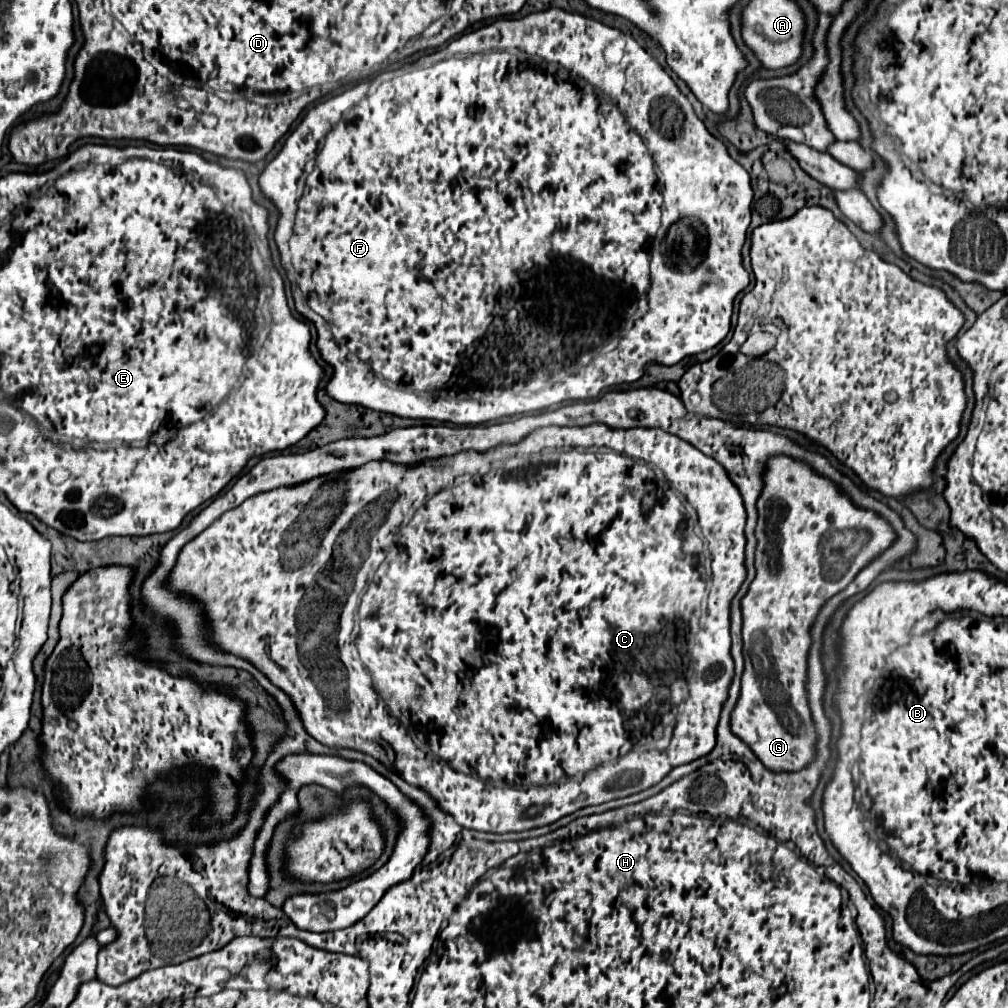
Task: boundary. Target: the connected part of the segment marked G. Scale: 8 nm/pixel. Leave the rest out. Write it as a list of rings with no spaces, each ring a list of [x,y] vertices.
[[[777,456],[771,458],[771,462],[767,462],[767,470],[765,470],[765,488],[761,492],[761,498],[757,502],[759,508],[759,520],[757,520],[757,528],[755,528],[755,536],[757,536],[757,552],[755,552],[755,568],[757,568],[757,576],[749,588],[749,592],[745,594],[745,598],[741,600],[741,608],[743,608],[743,656],[745,656],[745,672],[741,678],[741,696],[737,700],[737,706],[731,714],[731,730],[735,736],[739,736],[745,744],[751,746],[751,750],[755,752],[755,756],[769,768],[769,770],[801,770],[813,756],[815,756],[815,730],[813,730],[813,722],[811,722],[811,714],[807,708],[807,692],[805,692],[805,668],[807,668],[807,654],[805,650],[809,650],[811,644],[811,624],[815,622],[815,616],[819,612],[819,608],[823,606],[823,602],[831,596],[835,596],[837,592],[841,592],[853,578],[855,574],[865,568],[877,554],[881,554],[893,540],[895,534],[891,532],[891,526],[877,516],[871,510],[861,510],[857,508],[847,494],[843,494],[831,480],[827,480],[825,476],[819,476],[817,472],[813,472],[807,464],[795,462],[787,456]]]

